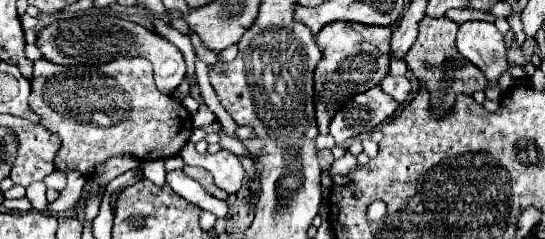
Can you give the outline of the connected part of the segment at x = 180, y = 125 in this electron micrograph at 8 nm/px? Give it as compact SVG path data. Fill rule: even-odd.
M121 57L105 63L105 69L101 65L61 67L39 59L33 69L29 105L41 117L41 125L61 137L55 169L79 171L85 177L91 177L95 167L117 155L133 155L135 159L175 157L193 131L191 113L177 99L157 91L151 63L143 57Z

